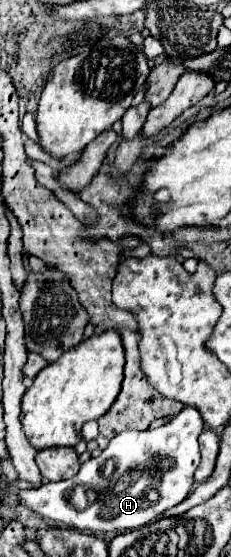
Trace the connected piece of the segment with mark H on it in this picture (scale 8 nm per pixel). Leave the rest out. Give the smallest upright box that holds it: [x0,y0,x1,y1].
[19,408,203,532]

